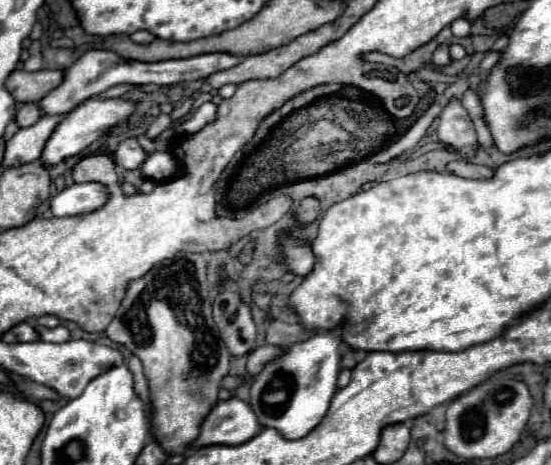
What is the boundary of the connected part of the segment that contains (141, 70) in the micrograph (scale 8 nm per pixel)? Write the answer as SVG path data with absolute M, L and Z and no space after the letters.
M89 50L85 52L71 68L65 70L65 80L61 86L57 86L53 92L49 92L47 96L43 96L39 100L39 108L43 110L43 114L49 116L61 116L71 112L75 106L79 106L81 102L99 96L101 92L105 92L111 86L117 84L157 84L157 86L173 86L173 84L183 84L183 82L191 82L191 80L205 80L207 76L211 76L213 72L221 72L227 68L233 68L241 62L243 58L237 54L229 54L229 52L213 52L213 54L205 54L205 56L191 56L191 58L183 58L183 60L163 60L163 62L133 62L133 60L123 60L121 56L117 56L115 52L107 52L107 50Z

